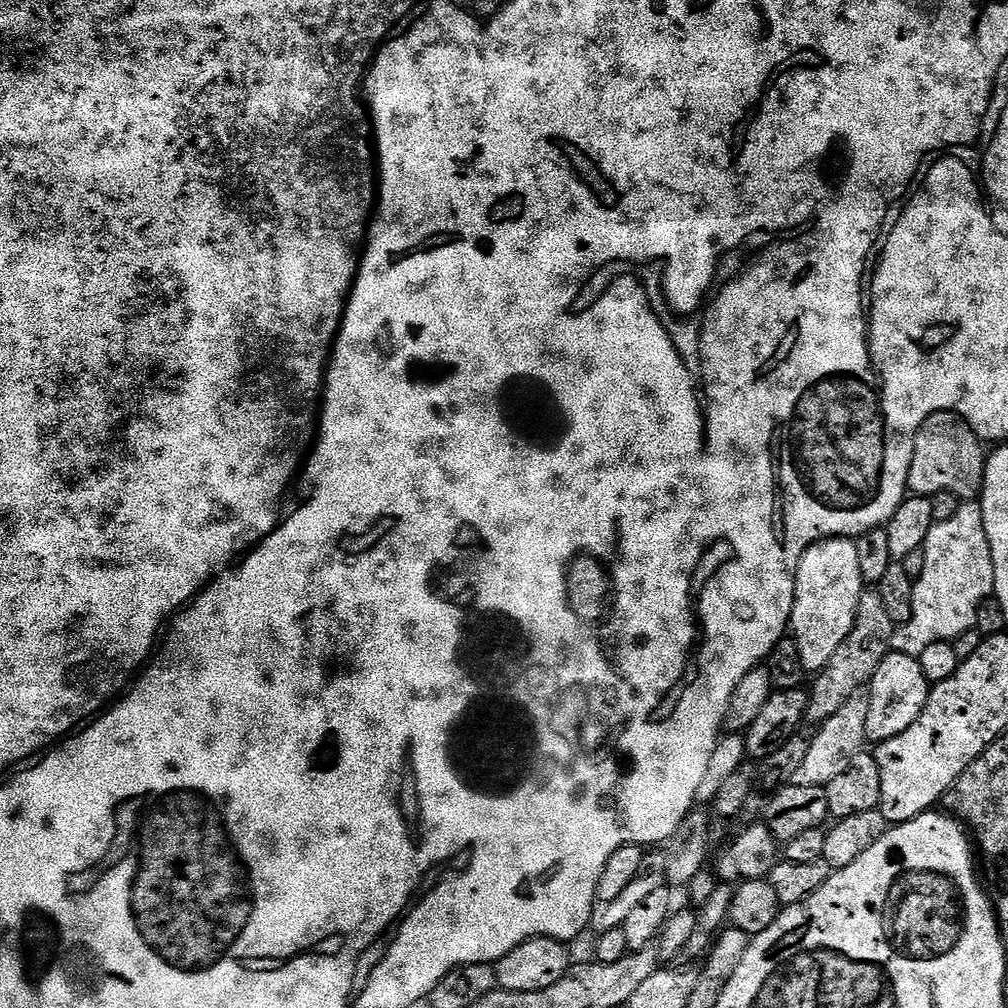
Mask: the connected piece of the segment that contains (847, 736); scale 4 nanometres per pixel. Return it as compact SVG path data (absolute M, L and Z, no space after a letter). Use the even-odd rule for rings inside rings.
M859 688L850 698L846 698L845 704L834 714L825 720L823 724L815 729L816 737L813 735L808 742L806 758L802 766L798 766L798 774L794 774L792 783L798 786L818 786L827 788L846 766L854 758L854 754L865 751L868 735L866 734L866 714L870 714L870 698L868 688Z

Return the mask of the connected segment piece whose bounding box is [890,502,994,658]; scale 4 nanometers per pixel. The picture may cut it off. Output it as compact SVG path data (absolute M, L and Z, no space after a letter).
M961 503L958 514L954 518L946 518L946 522L935 522L925 539L923 550L926 562L922 574L914 580L912 586L912 613L905 624L893 631L891 651L901 652L917 658L934 642L956 640L963 632L976 627L976 612L994 592L994 558L990 554L990 542L986 538L986 526L982 518L979 503Z

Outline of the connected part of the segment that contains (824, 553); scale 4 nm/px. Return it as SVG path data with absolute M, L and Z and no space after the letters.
M833 538L820 540L811 544L802 554L802 562L796 567L796 597L792 603L792 619L790 621L790 636L798 646L798 654L802 658L805 673L815 674L834 658L834 653L850 634L856 621L856 611L860 605L860 596L866 591L862 578L862 570L858 566L858 550L856 541L852 538Z

